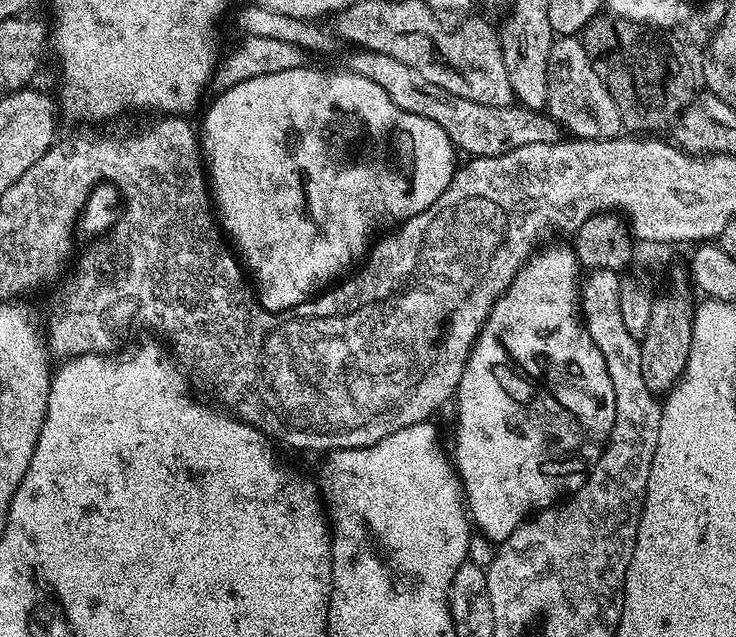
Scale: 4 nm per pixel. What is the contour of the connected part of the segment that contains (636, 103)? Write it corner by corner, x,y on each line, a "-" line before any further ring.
601,14
595,16
588,23
582,33
582,39
584,42
584,49
586,54
591,58
594,70
598,74
598,78
602,78
602,82
606,86
606,90
610,90
610,98
614,98
614,106
618,106
618,114
620,115
620,123
629,133
632,134
660,134
664,127
671,125
673,121
679,117
680,113
683,112
684,107
692,101
692,97
697,95
698,87
696,88
696,80
698,84
698,76
692,73
692,64
688,61
688,56
684,53
684,48
676,40
671,40
671,35
668,34
657,34
652,30
645,30
637,21
634,20
623,20
617,16
611,14

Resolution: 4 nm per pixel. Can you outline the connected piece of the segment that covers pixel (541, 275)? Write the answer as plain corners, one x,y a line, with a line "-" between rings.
544,246
539,249
535,254
528,257
527,264
523,264
518,270
518,274
514,278
514,282
510,282
510,286
504,295
498,298
498,302
492,308
492,313
488,316
488,320
484,323
484,329
478,334
476,344
472,348
470,358
466,362
466,370
462,374
460,384
456,388
456,395
454,397
454,405
456,404
456,456
454,455
454,468
458,473
459,480
462,485
466,507
471,520
474,525
475,531
480,532
488,540
499,542
510,538
510,534
514,534
514,530
520,524
523,524
529,516
540,512
544,508
550,508
553,504
557,503
561,498
567,497
569,494
574,494
584,484
584,481
589,472
598,462
598,458
604,453
604,446
608,442
608,435
614,426
614,382
610,382
610,373
606,371
606,358
602,358
602,350
598,350
598,346
594,346
594,338
590,338
590,334
586,330
582,319
580,310
580,289
581,285
578,283
578,276
576,280
576,272
578,273
578,265
576,262
575,251
571,247
568,248
548,248

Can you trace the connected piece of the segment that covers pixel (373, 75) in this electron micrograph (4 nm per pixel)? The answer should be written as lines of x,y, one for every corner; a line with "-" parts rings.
352,50
348,56
347,71
362,74
362,78
370,78
390,94
390,102
410,114
422,114
422,118
430,118
430,122
438,122
442,130
452,139
461,153
469,152
469,157
497,156
510,154
510,150
518,150
518,146
530,146
534,142
557,143
561,139
562,129
551,116
540,110
511,106
479,105
478,102
467,101
466,98
455,97
439,86
425,79
416,70
410,70
402,62
389,58
386,54
378,54
374,50

